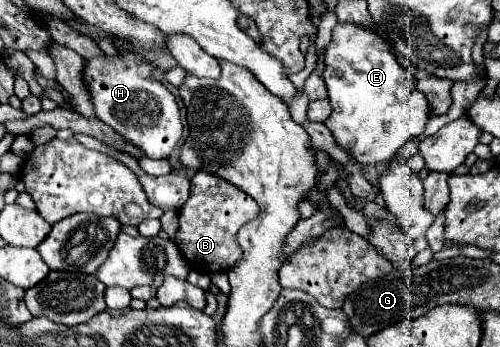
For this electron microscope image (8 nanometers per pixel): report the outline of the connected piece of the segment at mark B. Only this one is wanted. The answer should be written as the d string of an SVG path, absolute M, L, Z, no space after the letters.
M196 172L196 176L190 180L190 198L178 210L180 228L176 232L176 244L192 270L204 274L226 272L230 270L230 266L236 264L238 256L242 254L238 252L234 234L256 214L258 204L254 204L254 200L246 196L240 188L234 188L214 174Z

